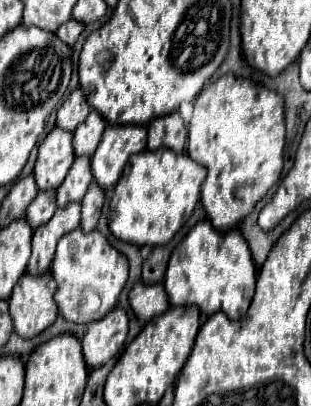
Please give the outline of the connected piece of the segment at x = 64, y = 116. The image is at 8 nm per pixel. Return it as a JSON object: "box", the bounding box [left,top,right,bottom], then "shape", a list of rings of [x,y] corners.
{"box":[57,87,91,131],"shape":[[[77,87],[61,103],[61,107],[57,111],[57,127],[65,129],[65,131],[73,131],[73,129],[77,129],[79,123],[83,123],[87,119],[89,111],[91,111],[91,107],[87,105],[83,91]]]}

